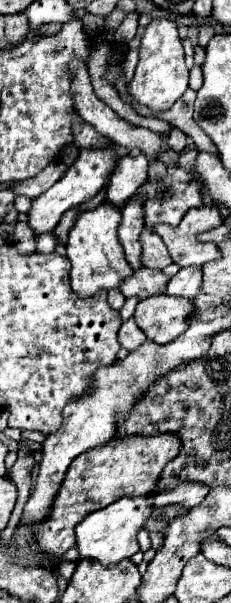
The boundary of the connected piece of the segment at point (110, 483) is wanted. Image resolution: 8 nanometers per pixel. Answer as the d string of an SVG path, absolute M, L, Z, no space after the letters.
M174 434L162 436L128 436L124 440L108 442L92 452L84 452L72 462L68 468L68 476L56 494L56 504L52 504L52 516L44 520L44 528L36 532L36 540L40 540L40 548L44 552L52 552L52 556L60 556L76 544L74 528L84 516L96 512L124 496L144 496L156 488L162 468L166 462L176 458L180 452L180 440Z

